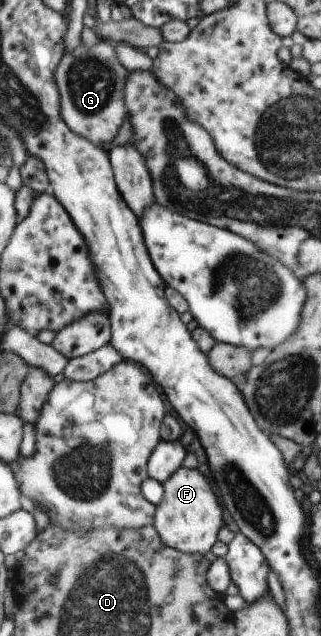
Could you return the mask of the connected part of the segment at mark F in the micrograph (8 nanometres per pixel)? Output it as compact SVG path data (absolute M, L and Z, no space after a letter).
M179 467L168 481L161 484L164 490L161 502L156 505L153 528L161 542L186 555L205 555L217 542L222 526L222 510L212 494L208 482L197 469L188 470Z

